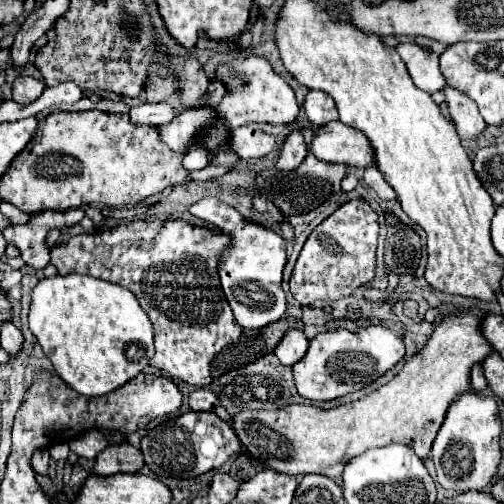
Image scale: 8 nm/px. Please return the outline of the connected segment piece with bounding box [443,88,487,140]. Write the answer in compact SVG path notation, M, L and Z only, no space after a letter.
M445 88L445 102L447 102L447 108L449 108L449 116L451 116L451 122L455 124L457 128L457 134L461 140L471 140L475 136L479 136L487 124L485 120L481 118L479 110L477 110L477 104L473 100L469 100L469 96L453 90L453 88Z

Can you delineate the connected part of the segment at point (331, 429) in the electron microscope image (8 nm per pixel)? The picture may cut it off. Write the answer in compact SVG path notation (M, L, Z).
M471 310L461 316L445 316L433 330L429 344L419 350L413 358L409 358L403 366L403 370L385 386L375 390L373 394L367 394L365 398L345 404L331 410L321 410L315 406L303 406L303 404L291 404L281 410L243 410L233 416L233 430L237 438L243 442L243 446L257 458L261 458L269 468L289 474L289 476L301 476L301 474L323 474L329 478L339 478L341 470L345 470L347 462L371 448L381 448L393 442L407 444L413 448L413 452L425 460L431 452L431 444L435 440L435 434L439 432L445 412L453 400L457 400L461 394L469 390L469 374L471 366L477 360L483 360L491 346L479 332L483 312Z

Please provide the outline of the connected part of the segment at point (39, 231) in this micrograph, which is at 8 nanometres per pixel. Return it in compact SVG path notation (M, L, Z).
M46 210L31 214L27 224L5 228L3 238L23 252L23 262L27 266L43 270L49 264L49 248L45 244L45 236L51 228L64 227L66 227L64 212Z

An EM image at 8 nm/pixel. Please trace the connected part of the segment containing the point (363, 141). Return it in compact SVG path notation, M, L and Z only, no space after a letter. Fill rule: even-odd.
M329 122L317 128L309 152L315 154L317 160L329 164L347 164L351 168L367 168L375 164L367 138L341 122Z

